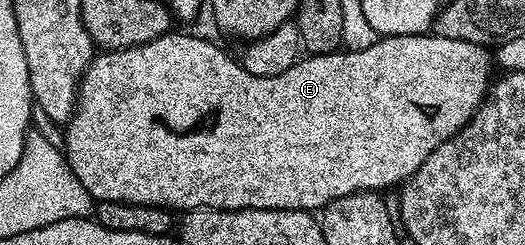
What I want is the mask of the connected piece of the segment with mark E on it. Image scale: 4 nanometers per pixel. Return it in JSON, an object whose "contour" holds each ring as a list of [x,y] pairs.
{"contour":[[[177,30],[168,31],[160,38],[156,38],[150,42],[144,42],[138,46],[121,48],[118,52],[99,51],[94,59],[91,60],[90,65],[86,67],[86,73],[83,74],[82,81],[78,84],[78,103],[74,106],[74,113],[70,115],[70,123],[65,125],[64,128],[64,132],[66,132],[66,144],[64,143],[66,162],[70,165],[72,174],[76,174],[76,178],[80,178],[84,190],[88,190],[91,201],[111,200],[112,202],[143,204],[144,206],[156,206],[157,208],[169,208],[171,210],[177,210],[177,208],[182,208],[181,210],[189,210],[192,208],[221,208],[223,210],[232,208],[296,210],[297,208],[301,208],[303,210],[321,210],[325,208],[327,204],[332,203],[336,198],[347,196],[353,192],[383,190],[382,188],[390,188],[393,184],[395,184],[395,186],[401,185],[403,182],[410,179],[410,175],[422,165],[424,158],[428,158],[428,154],[432,154],[432,150],[439,148],[445,140],[452,139],[453,136],[471,120],[474,116],[474,111],[482,105],[482,101],[486,99],[492,83],[492,75],[490,76],[490,56],[486,53],[489,51],[487,51],[483,45],[464,42],[456,38],[444,38],[437,34],[384,36],[375,39],[375,41],[375,44],[370,44],[367,48],[358,48],[355,52],[339,50],[329,52],[328,54],[320,54],[319,56],[307,55],[305,58],[299,59],[297,63],[291,65],[290,68],[284,70],[283,73],[276,74],[274,77],[258,77],[256,74],[249,73],[241,62],[235,59],[235,57],[233,60],[224,49],[217,48],[212,41],[201,40],[198,36],[185,36],[184,33],[177,32]]]}

